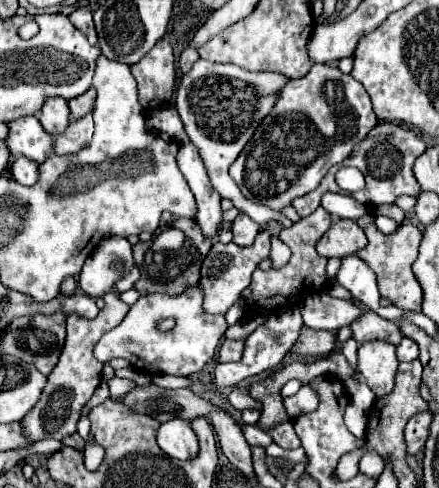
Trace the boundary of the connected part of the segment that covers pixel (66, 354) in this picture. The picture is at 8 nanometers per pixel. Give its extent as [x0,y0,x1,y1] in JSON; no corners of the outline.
[22,292,130,442]

